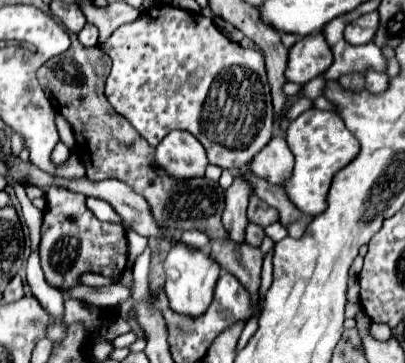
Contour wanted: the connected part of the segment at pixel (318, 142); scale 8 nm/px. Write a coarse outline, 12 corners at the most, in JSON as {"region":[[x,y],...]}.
{"region":[[311,108],[289,124],[287,196],[317,216],[335,172],[359,154],[337,112]]}

